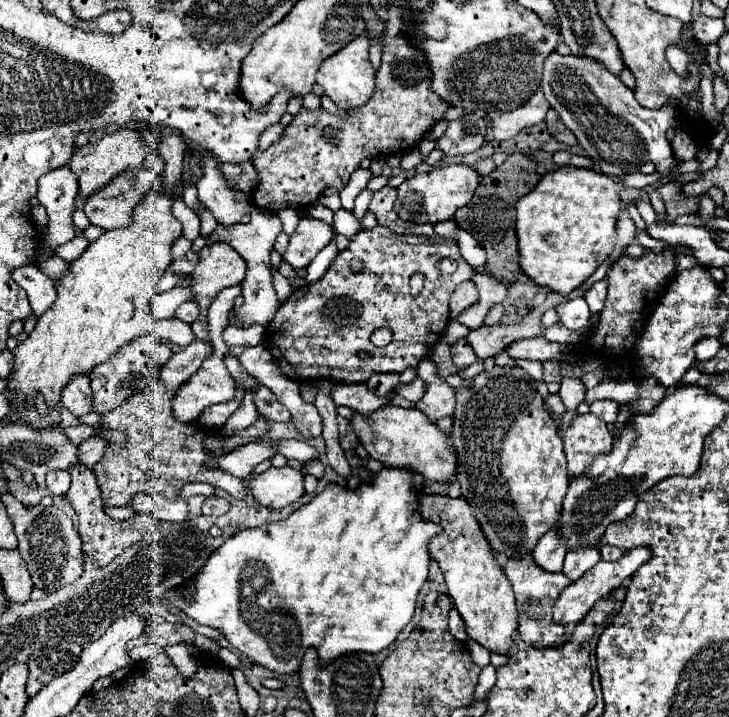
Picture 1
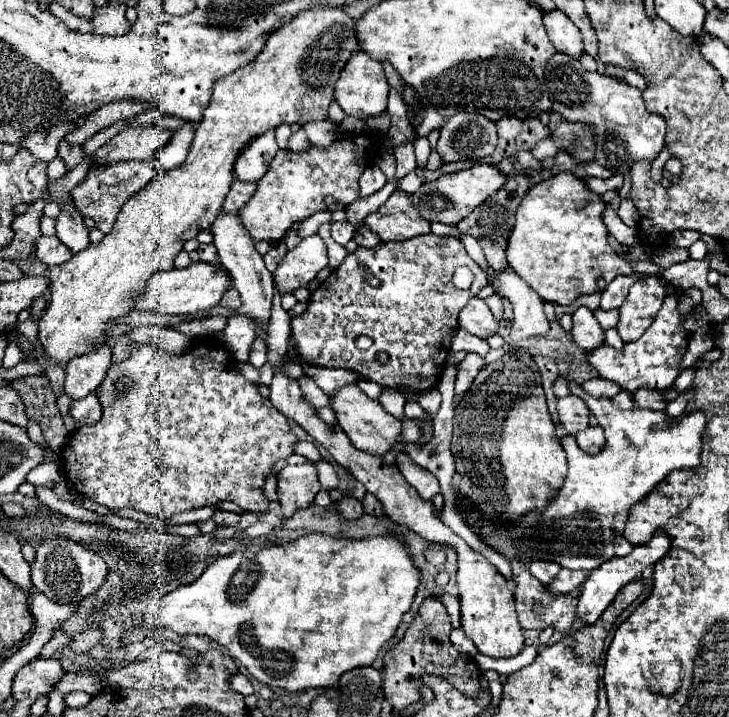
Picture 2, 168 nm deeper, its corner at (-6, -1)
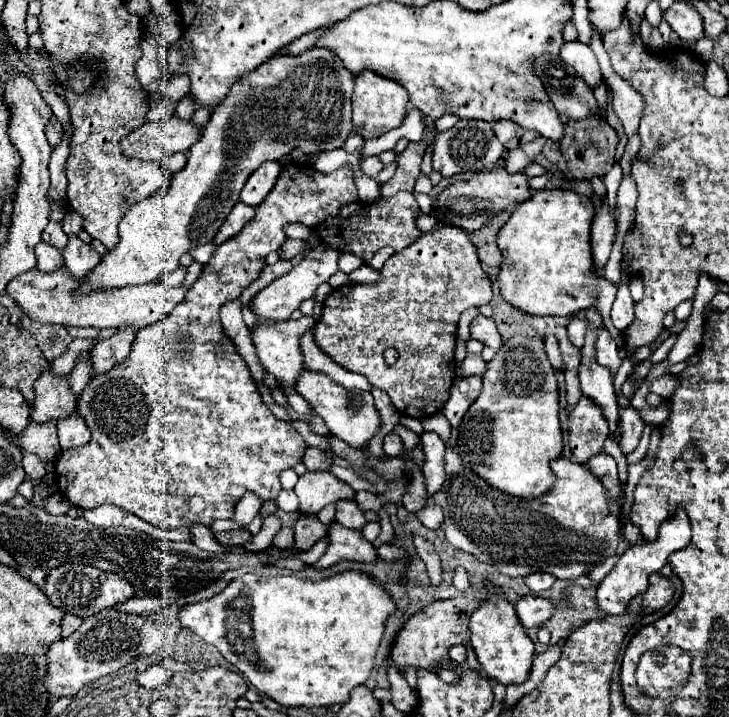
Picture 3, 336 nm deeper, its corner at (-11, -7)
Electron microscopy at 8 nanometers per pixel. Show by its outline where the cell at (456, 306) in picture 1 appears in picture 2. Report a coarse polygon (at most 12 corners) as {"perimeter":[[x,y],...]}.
{"perimeter":[[473,296],[459,314],[459,328],[479,338],[499,324],[485,300]]}

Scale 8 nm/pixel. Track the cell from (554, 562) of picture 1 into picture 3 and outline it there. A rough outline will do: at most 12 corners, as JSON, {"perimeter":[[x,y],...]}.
{"perimeter":[[544,572],[526,576],[528,588],[534,594],[548,590],[556,582]]}

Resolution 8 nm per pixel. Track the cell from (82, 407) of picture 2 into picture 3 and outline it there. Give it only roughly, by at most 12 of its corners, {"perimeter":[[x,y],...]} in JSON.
{"perimeter":[[74,410],[58,422],[62,450],[90,442],[90,428]]}

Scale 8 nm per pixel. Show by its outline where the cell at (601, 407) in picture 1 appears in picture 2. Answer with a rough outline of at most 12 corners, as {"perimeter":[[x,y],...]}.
{"perimeter":[[621,390],[611,402],[621,410],[633,410],[633,396]]}

